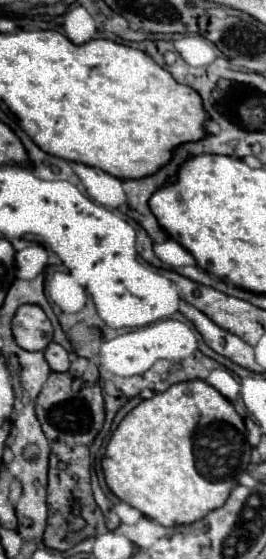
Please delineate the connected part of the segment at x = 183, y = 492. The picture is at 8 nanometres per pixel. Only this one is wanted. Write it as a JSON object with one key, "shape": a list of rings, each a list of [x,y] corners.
{"shape":[[[194,379],[176,383],[164,393],[156,393],[152,399],[136,405],[114,431],[102,459],[102,469],[106,465],[106,485],[120,501],[136,507],[142,515],[158,521],[160,525],[172,527],[200,521],[210,511],[222,507],[230,491],[238,485],[238,477],[248,467],[248,461],[250,445],[246,439],[244,419],[212,385]]]}

